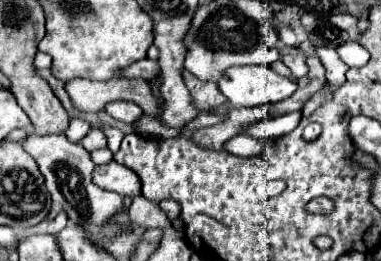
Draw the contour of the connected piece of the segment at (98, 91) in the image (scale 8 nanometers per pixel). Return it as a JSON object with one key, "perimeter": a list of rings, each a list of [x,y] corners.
{"perimeter":[[[73,78],[73,82],[65,84],[75,108],[85,112],[99,112],[111,100],[133,100],[141,106],[145,114],[157,112],[157,98],[151,94],[147,80],[85,80]]]}

